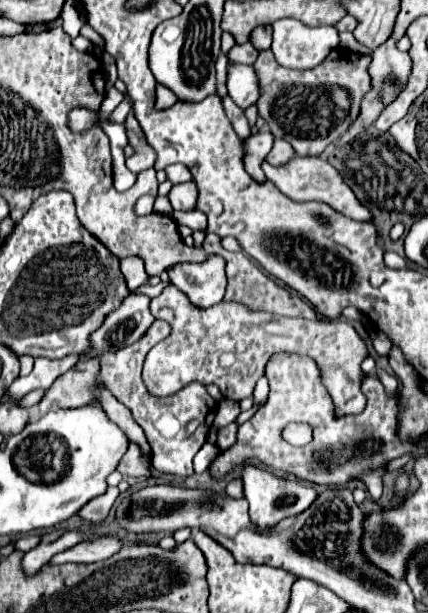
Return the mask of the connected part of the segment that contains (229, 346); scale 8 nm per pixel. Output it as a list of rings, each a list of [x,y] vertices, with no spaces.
[[[172,284],[152,300],[150,310],[154,318],[162,318],[172,326],[172,334],[156,344],[144,362],[144,384],[156,396],[170,396],[198,380],[202,384],[216,384],[224,398],[240,402],[252,396],[272,354],[296,352],[314,358],[322,368],[322,382],[336,404],[338,416],[360,414],[366,408],[366,396],[360,390],[360,362],[368,356],[368,350],[354,326],[346,324],[346,320],[320,322],[286,318],[226,300],[210,308],[198,308]]]

